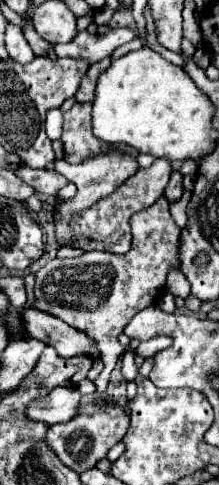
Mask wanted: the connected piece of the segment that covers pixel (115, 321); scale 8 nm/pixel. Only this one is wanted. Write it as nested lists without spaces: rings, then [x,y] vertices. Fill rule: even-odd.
[[[159,198],[151,208],[132,216],[130,225],[132,246],[123,256],[115,256],[111,252],[85,252],[77,258],[49,260],[35,274],[35,302],[27,304],[27,308],[51,314],[95,338],[105,364],[103,372],[95,380],[99,392],[107,390],[109,374],[115,368],[119,356],[125,352],[117,336],[139,310],[159,302],[165,292],[169,270],[181,268],[181,228],[171,218],[169,202],[165,198]]]

